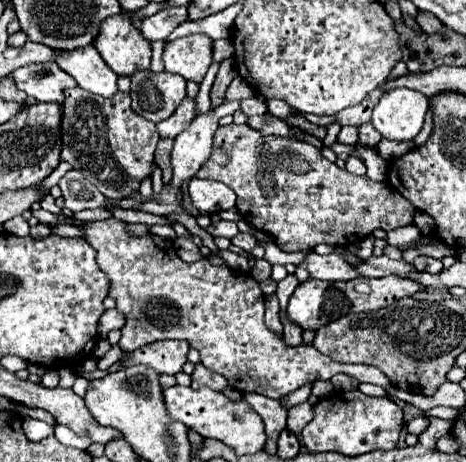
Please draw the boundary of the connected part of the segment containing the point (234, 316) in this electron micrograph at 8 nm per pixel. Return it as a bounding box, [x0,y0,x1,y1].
[86,219,392,399]

